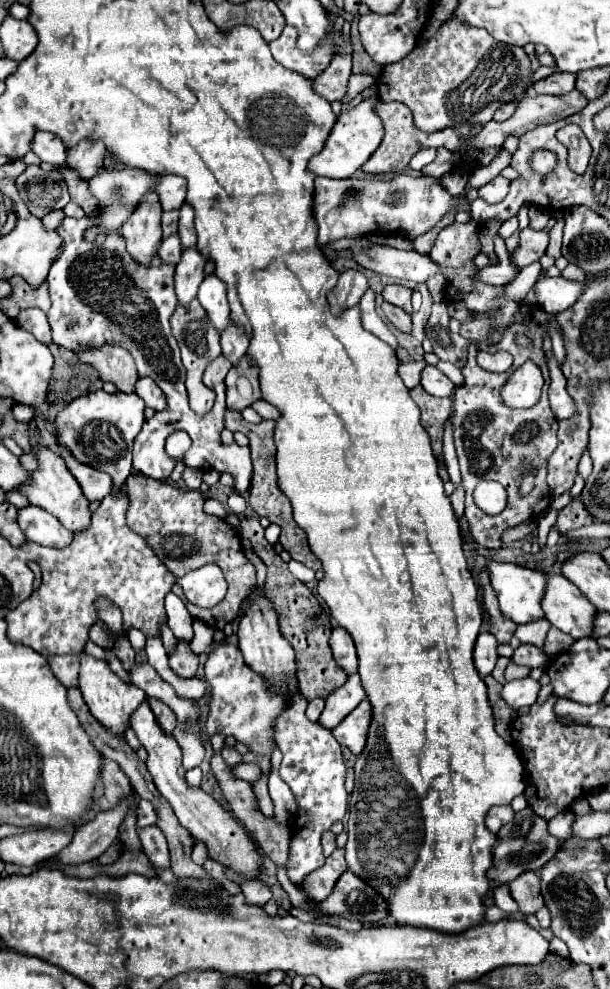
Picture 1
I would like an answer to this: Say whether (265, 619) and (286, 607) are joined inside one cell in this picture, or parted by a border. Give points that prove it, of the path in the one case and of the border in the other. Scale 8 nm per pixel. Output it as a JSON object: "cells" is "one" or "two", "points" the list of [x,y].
{"cells":"two","points":[[262,591],[264,596],[267,596],[268,600],[271,600],[275,606],[276,614],[279,616],[281,635],[294,649],[297,675]]}

